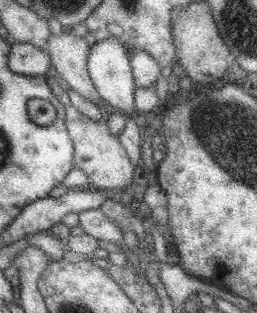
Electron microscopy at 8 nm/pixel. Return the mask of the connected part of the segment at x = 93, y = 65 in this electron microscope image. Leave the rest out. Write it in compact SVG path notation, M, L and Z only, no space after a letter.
M116 35L104 38L90 47L87 66L101 99L109 102L111 106L121 110L127 116L139 117L137 109L135 109L134 90L137 86L130 65L128 49L125 45L122 45L122 41L119 41Z

